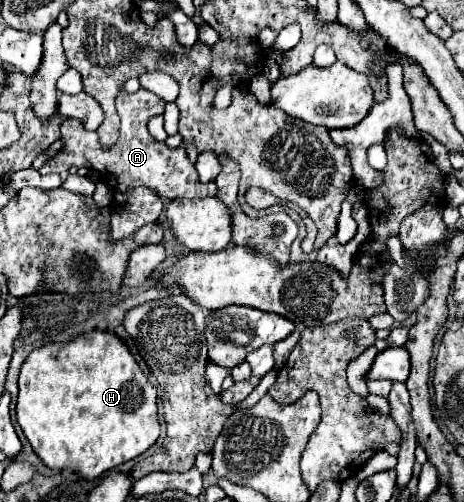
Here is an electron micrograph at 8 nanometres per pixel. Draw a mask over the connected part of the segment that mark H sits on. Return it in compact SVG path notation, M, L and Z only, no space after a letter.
M92 329L68 343L50 343L34 349L20 369L18 379L18 423L34 453L50 469L74 469L84 479L98 479L106 471L122 465L158 441L160 421L156 389L132 357L130 349L114 333Z

